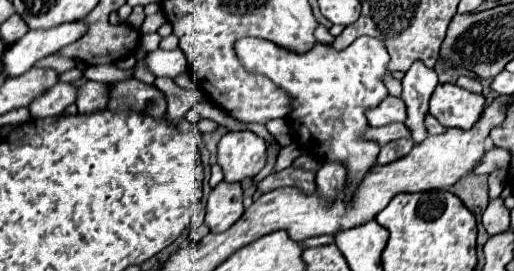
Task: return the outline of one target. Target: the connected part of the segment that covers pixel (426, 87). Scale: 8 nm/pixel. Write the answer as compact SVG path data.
M416 60L406 76L402 78L402 100L408 108L406 126L412 130L412 140L422 142L428 132L424 126L424 114L428 112L428 100L438 84L438 74L434 68L428 68L422 60Z

